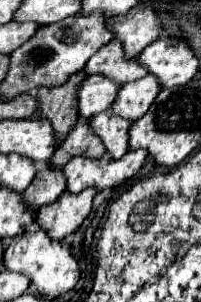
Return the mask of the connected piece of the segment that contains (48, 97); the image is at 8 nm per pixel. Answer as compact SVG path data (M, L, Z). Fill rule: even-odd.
M80 71L76 77L70 77L64 85L58 85L52 89L38 89L40 115L50 119L58 143L66 139L68 131L74 127L78 119L76 89L80 87L80 81L84 81L84 77L88 77L88 73Z

